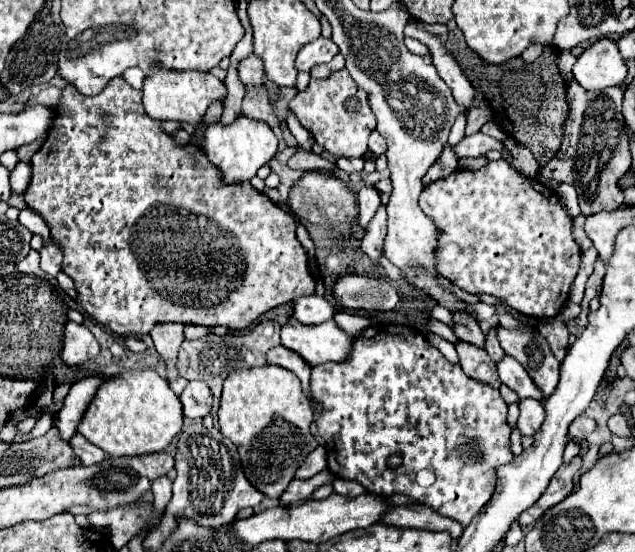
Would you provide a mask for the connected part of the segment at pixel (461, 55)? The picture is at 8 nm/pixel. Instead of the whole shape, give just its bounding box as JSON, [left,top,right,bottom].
[446,28,568,166]

